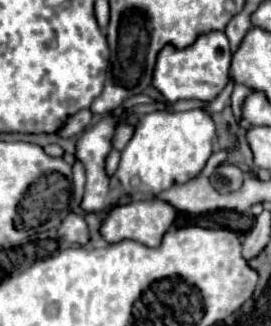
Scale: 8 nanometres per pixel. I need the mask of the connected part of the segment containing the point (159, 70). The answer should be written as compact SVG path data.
M209 32L199 36L189 48L177 50L173 46L165 46L157 56L157 66L153 74L153 86L165 96L167 102L179 100L215 100L219 92L225 88L229 80L229 64L231 50L225 32Z

